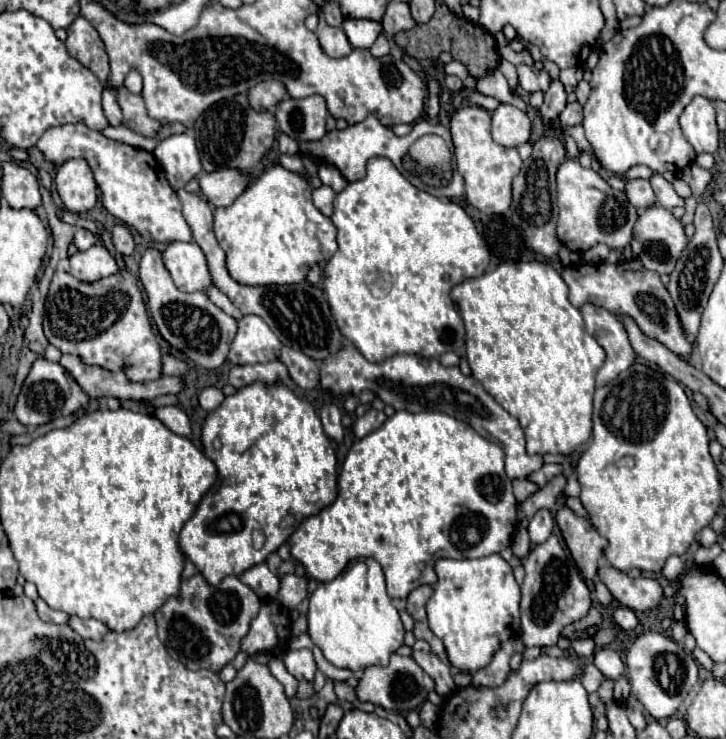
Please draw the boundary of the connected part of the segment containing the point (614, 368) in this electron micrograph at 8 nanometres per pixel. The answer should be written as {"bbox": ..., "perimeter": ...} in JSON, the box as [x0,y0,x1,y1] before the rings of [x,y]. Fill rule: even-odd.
{"bbox":[581,304,635,386],"perimeter":[[[585,304],[581,308],[581,316],[585,320],[587,334],[591,334],[607,352],[607,360],[597,372],[597,386],[605,386],[635,362],[635,352],[627,340],[623,324],[619,324],[611,312]]]}

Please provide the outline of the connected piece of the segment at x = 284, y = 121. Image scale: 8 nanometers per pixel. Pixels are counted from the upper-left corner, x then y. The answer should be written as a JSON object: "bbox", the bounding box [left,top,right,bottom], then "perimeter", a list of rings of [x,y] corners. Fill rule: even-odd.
{"bbox":[275,94,327,142],"perimeter":[[[317,94],[301,100],[285,96],[275,108],[275,118],[279,122],[281,132],[299,142],[321,140],[327,132],[325,130],[327,106],[323,96]]]}

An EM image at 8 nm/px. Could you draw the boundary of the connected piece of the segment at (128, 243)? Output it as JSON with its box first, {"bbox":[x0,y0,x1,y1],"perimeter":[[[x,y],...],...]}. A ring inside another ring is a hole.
{"bbox":[111,226,135,256],"perimeter":[[[115,226],[113,232],[111,232],[111,238],[113,238],[113,244],[115,244],[115,250],[123,256],[131,256],[135,252],[135,242],[133,242],[133,236],[131,232],[125,228],[125,226]]]}

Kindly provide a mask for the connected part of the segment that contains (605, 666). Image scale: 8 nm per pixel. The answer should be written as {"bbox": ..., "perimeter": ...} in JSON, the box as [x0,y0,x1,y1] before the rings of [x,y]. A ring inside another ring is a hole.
{"bbox":[593,648,625,680],"perimeter":[[[601,648],[595,652],[595,660],[593,664],[601,670],[605,680],[619,680],[621,676],[625,676],[625,664],[619,658],[619,654],[611,648]]]}

